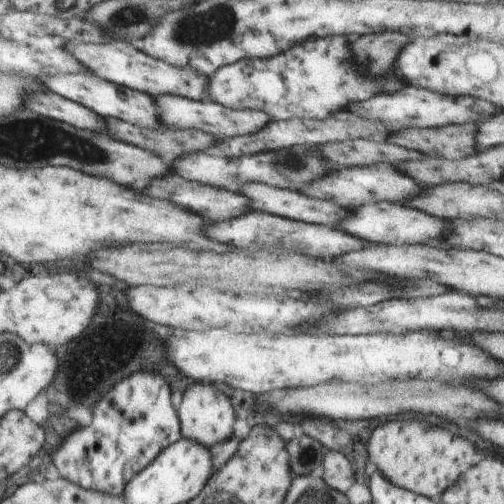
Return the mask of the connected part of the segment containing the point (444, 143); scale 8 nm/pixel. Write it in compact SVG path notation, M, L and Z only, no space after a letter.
M477 123L393 130L387 142L417 150L426 157L460 160L478 154Z

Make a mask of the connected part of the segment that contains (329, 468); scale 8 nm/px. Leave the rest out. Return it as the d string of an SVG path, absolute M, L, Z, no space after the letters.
M327 450L324 457L324 474L325 482L336 490L341 490L345 493L352 484L354 484L354 476L356 476L356 470L352 466L354 458L348 460L348 457L340 451Z

